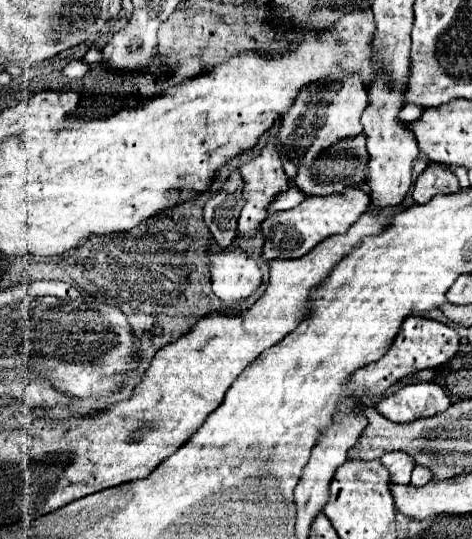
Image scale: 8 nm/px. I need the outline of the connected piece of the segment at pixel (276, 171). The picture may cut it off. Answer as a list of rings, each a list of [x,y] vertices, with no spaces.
[[[267,143],[259,155],[255,155],[249,163],[241,165],[239,167],[243,179],[245,179],[245,207],[241,211],[241,217],[239,217],[239,237],[253,237],[255,231],[259,229],[259,223],[263,219],[267,219],[267,203],[271,203],[271,199],[279,193],[279,191],[287,191],[289,187],[289,181],[287,181],[287,175],[283,171],[283,165],[281,165],[281,155],[279,155],[279,149],[275,147],[275,143]]]

